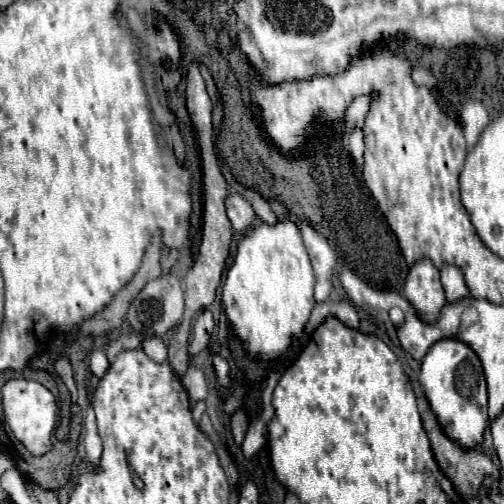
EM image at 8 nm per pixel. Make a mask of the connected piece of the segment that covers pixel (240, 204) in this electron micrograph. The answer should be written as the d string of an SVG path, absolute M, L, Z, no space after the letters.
M238 193L228 195L226 213L236 233L248 231L256 219L256 213L252 213L252 205L248 205L248 201L244 201L244 197Z

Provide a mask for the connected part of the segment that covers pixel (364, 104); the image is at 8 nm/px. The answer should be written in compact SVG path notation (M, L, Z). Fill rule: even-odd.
M356 97L350 103L350 107L346 109L346 115L344 115L344 131L346 133L352 133L354 129L362 129L368 107L370 107L370 97Z

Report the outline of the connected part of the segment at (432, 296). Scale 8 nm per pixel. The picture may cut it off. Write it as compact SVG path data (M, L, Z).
M426 259L418 261L408 273L404 297L416 309L420 321L436 323L440 309L446 305L444 289L440 285L440 271Z

